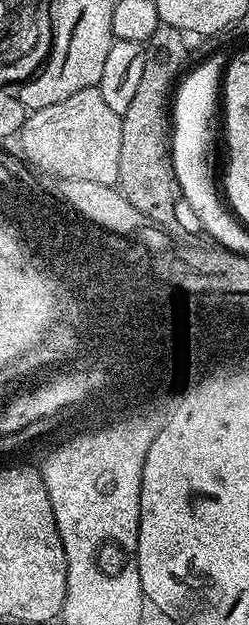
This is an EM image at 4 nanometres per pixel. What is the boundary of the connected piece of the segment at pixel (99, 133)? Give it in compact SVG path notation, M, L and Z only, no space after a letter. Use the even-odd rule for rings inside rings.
M97 88L76 90L72 98L64 98L64 102L56 102L56 106L44 106L40 110L30 112L26 117L22 131L18 133L17 143L22 143L22 152L42 172L50 176L58 176L59 181L79 180L80 182L100 182L117 185L120 170L120 130L122 117L104 103L104 98Z

